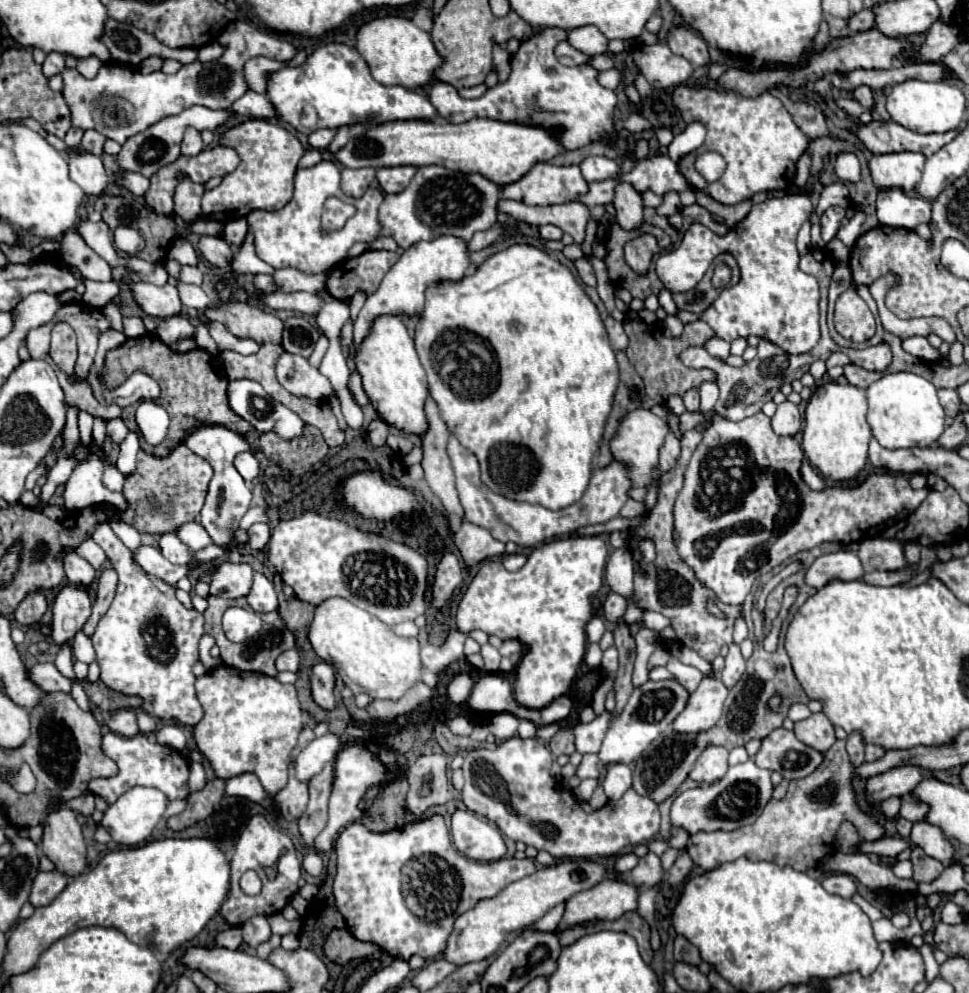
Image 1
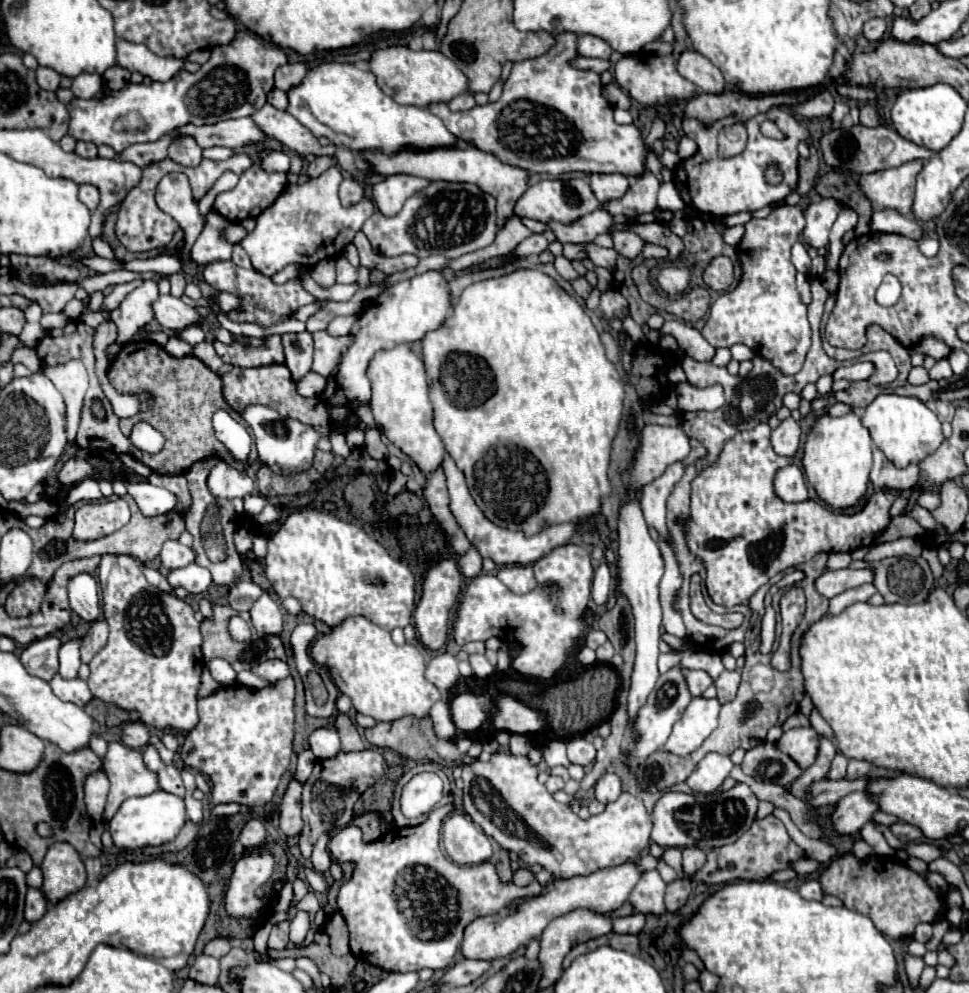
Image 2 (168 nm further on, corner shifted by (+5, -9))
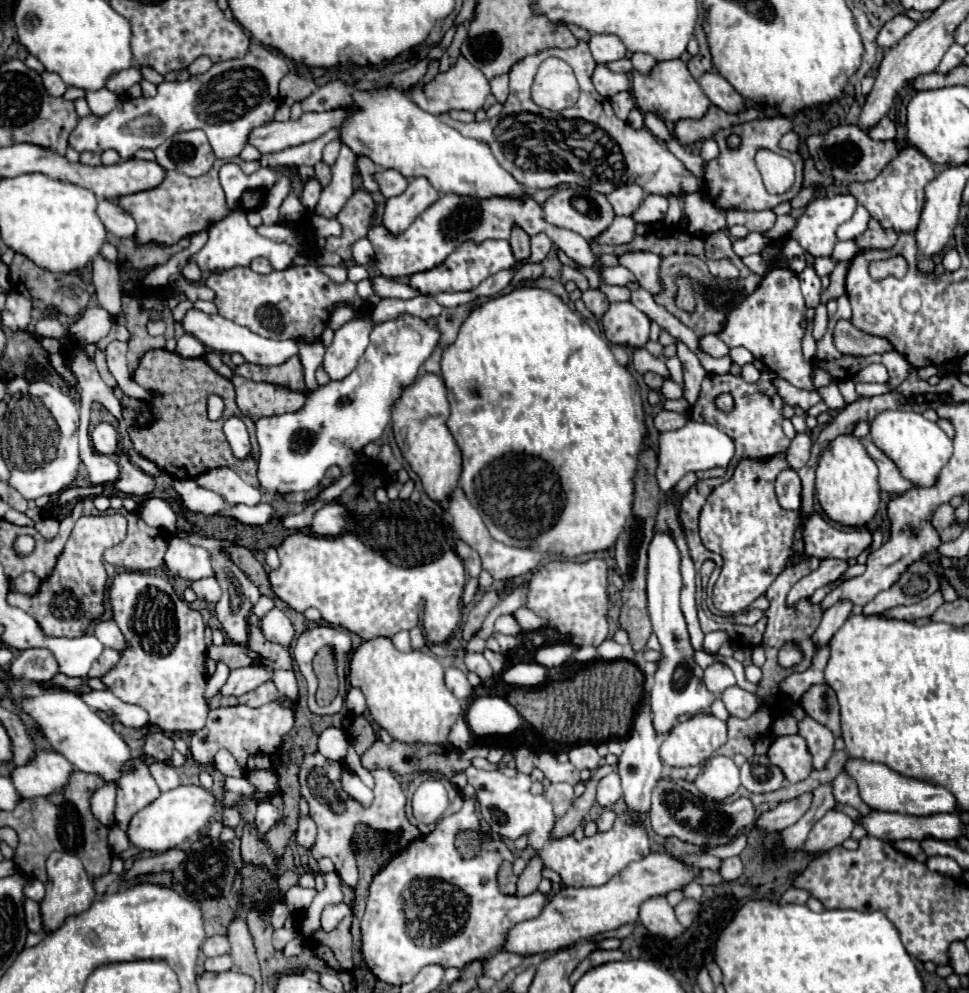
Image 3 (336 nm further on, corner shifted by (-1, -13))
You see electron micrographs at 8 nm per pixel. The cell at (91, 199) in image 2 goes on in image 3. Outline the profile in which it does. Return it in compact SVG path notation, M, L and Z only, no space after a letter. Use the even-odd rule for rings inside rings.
M100 200L98 202L98 214L100 214L106 230L112 232L114 236L132 238L136 234L136 222L118 204L114 204L110 200Z

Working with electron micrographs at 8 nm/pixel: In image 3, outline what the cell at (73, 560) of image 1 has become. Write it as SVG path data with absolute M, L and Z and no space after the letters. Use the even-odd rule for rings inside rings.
M98 622L96 626L94 626L94 634L96 634L96 638L106 646L106 648L112 648L112 650L116 650L116 652L124 652L124 648L126 648L126 638L124 638L124 634L120 632L120 628L118 628L118 624L116 622Z

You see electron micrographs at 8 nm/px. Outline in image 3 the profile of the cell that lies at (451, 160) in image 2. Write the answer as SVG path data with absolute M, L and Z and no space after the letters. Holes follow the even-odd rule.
M516 228L512 232L510 246L512 246L512 252L514 252L514 256L516 256L518 262L522 262L522 260L526 260L530 256L530 236L524 230Z

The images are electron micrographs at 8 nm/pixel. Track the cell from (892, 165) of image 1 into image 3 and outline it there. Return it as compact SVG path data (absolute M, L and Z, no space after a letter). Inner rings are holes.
M906 146L900 150L896 160L892 160L892 164L888 164L888 168L876 176L876 180L852 182L848 184L848 190L852 196L856 196L858 204L862 204L870 216L882 224L882 228L894 230L898 234L908 234L918 228L920 212L924 208L924 188L934 178L934 164L914 146Z

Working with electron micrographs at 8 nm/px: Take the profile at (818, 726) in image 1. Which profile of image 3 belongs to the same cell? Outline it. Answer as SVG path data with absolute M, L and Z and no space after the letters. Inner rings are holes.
M798 734L776 738L768 748L768 758L784 772L790 784L808 778L812 772L812 756L806 748L806 740Z

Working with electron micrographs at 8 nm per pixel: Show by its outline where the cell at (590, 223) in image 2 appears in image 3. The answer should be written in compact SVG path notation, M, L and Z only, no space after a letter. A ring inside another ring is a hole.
M616 216L614 222L610 224L610 228L604 230L592 242L596 242L596 244L628 244L628 242L632 242L632 238L636 234L636 226L638 226L638 222L634 222L632 218Z

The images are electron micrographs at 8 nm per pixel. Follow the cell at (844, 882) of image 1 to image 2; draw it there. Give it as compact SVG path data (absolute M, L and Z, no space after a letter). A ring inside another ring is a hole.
M818 880L804 882L798 890L800 890L800 896L806 900L822 900L824 898L824 892L822 892L822 886Z

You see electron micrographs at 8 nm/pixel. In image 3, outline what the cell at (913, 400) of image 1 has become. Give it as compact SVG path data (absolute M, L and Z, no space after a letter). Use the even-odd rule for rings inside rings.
M886 410L870 422L870 440L898 466L900 474L914 486L936 484L936 476L952 456L952 440L922 414L904 410Z

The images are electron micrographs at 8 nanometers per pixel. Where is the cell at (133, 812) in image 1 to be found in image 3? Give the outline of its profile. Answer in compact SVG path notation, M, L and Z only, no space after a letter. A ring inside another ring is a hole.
M178 786L174 790L168 790L160 794L152 804L148 804L144 810L140 810L128 828L128 838L134 846L152 850L152 852L166 852L170 848L176 848L186 838L198 834L208 826L212 816L216 814L218 798L212 790L206 790L202 786Z

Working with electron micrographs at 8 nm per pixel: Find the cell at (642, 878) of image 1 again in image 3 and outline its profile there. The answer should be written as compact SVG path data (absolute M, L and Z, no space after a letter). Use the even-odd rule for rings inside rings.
M650 898L640 908L640 922L646 930L650 930L656 936L674 940L682 936L684 928L676 920L674 908L668 904L666 898Z

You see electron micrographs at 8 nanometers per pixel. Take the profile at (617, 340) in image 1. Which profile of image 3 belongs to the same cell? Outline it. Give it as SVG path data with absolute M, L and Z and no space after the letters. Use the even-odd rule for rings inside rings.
M610 344L610 348L614 352L616 362L622 364L622 366L628 366L628 362L630 362L630 350L626 346L618 346L618 344Z

